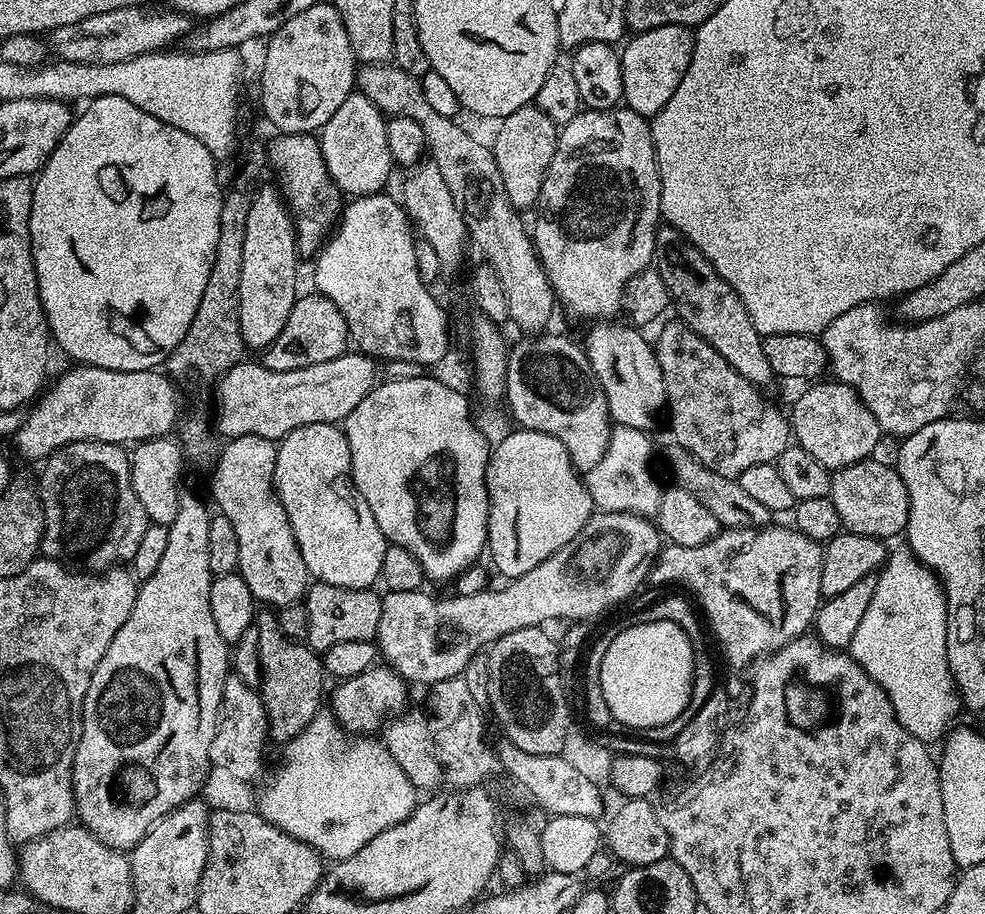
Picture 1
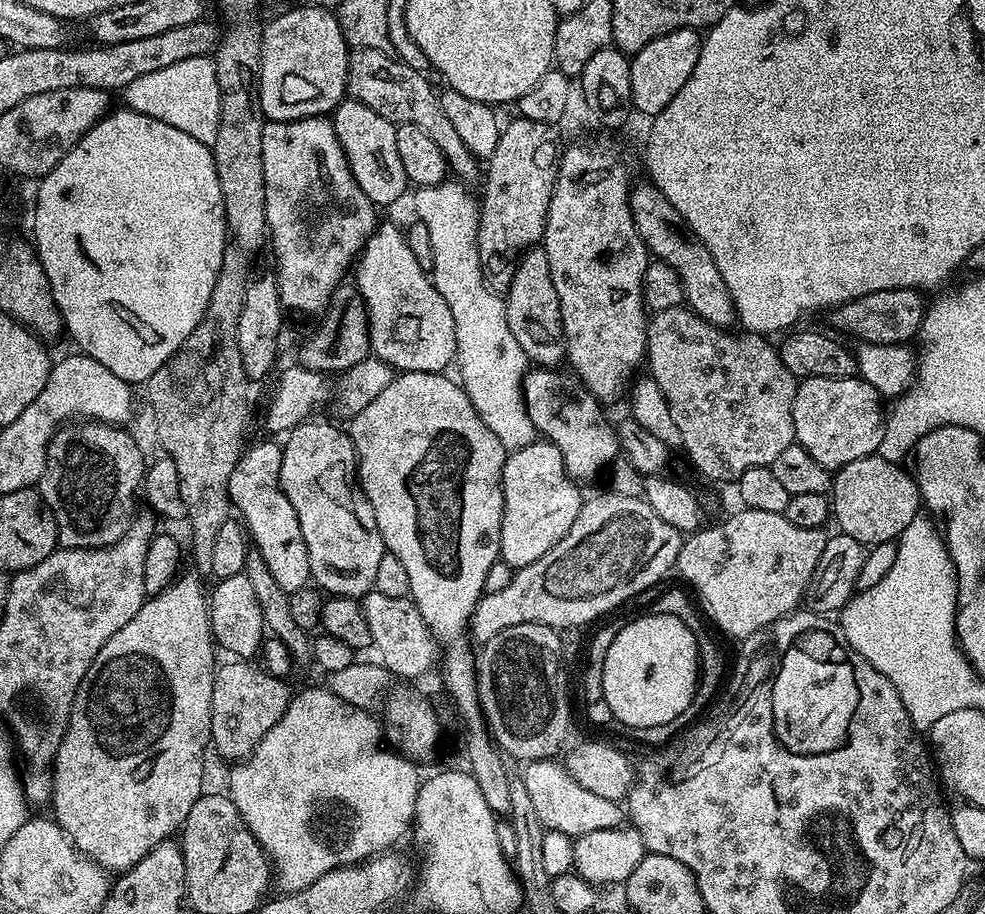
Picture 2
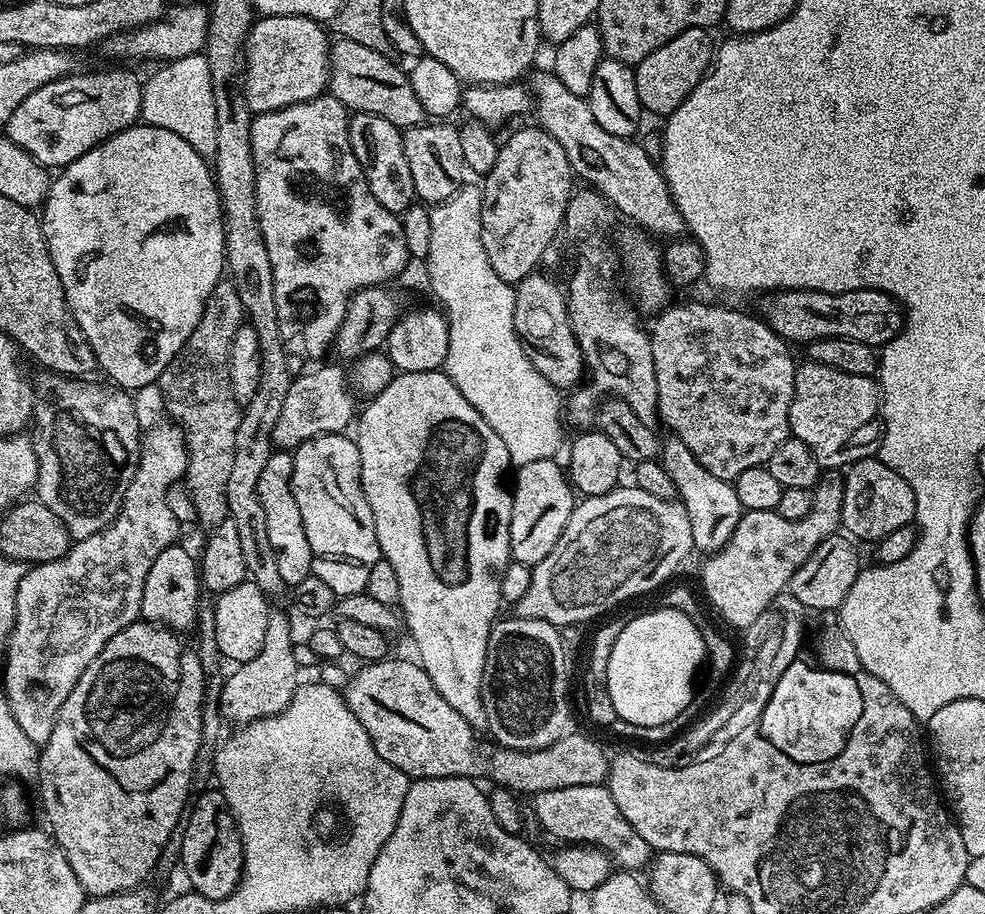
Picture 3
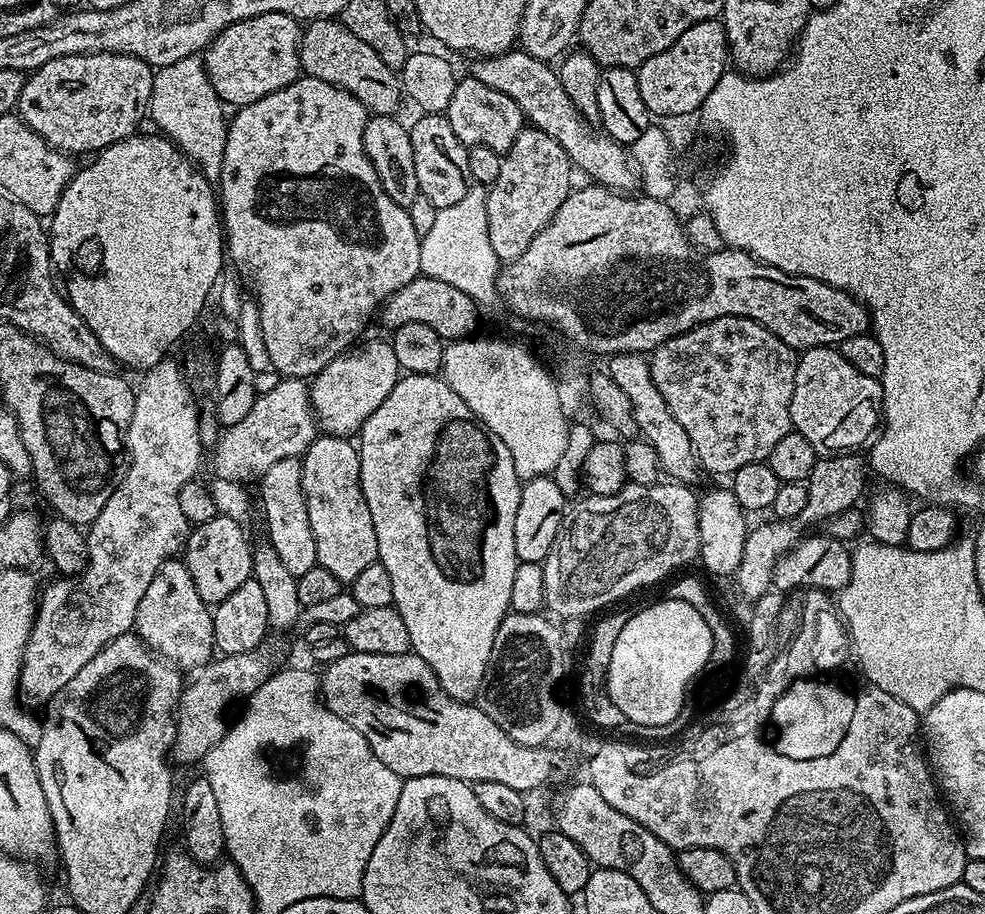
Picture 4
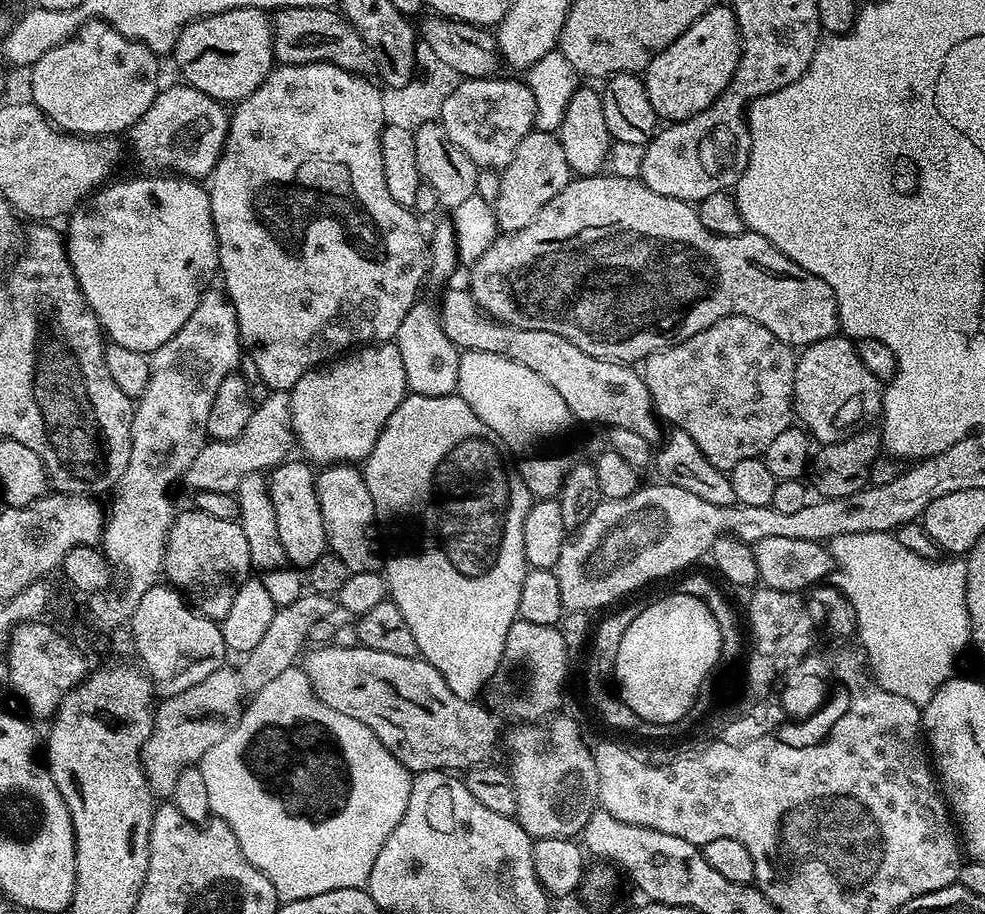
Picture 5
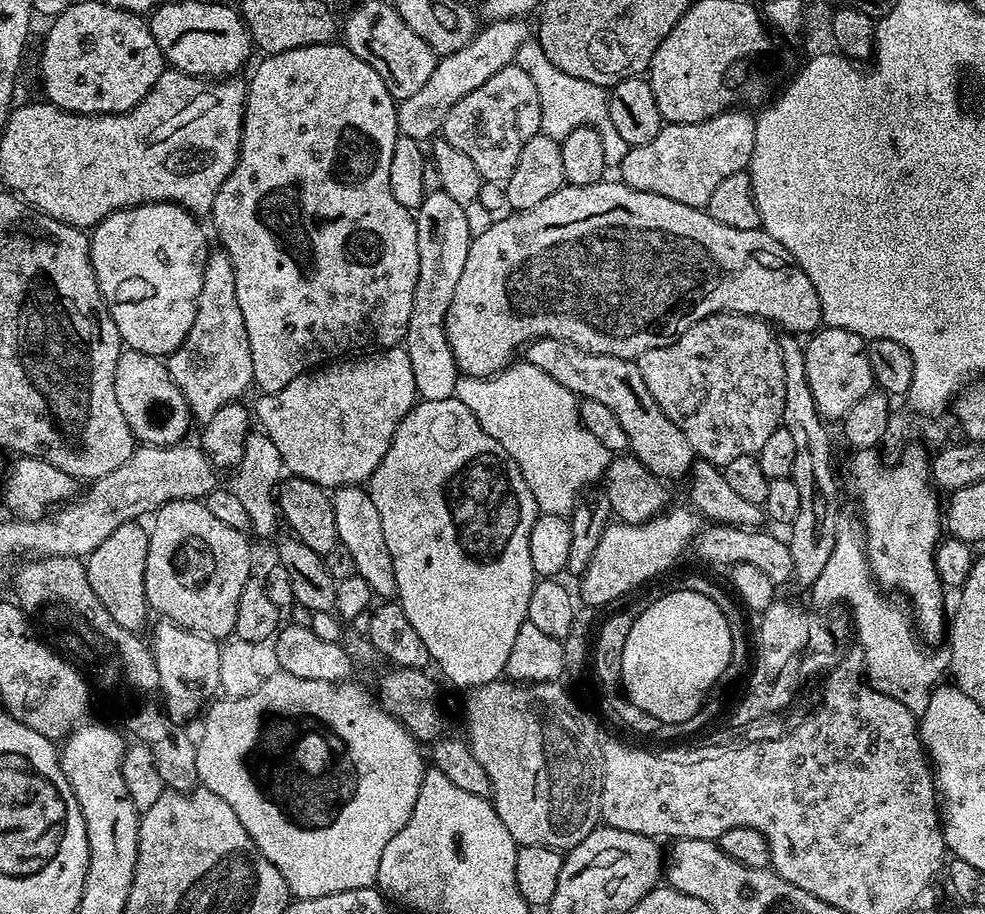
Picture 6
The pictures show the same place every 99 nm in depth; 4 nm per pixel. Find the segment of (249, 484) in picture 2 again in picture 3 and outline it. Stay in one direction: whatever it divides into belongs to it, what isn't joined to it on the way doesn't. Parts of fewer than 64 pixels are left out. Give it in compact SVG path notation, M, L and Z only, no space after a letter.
M276 450L258 477L258 498L262 502L262 510L266 510L266 534L270 534L270 546L274 546L274 559L278 561L278 570L282 573L282 582L286 586L295 586L302 582L302 578L312 575L310 541L306 538L302 513L298 510L298 502L294 502L292 493L293 474L292 452Z

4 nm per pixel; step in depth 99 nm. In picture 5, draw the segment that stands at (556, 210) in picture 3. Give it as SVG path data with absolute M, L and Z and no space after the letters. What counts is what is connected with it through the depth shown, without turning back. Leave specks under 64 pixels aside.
M537 130L526 134L526 138L518 142L518 150L514 150L510 166L503 168L499 175L501 186L494 207L497 229L504 234L530 226L530 222L538 218L538 210L542 210L542 206L546 206L546 202L550 202L550 198L554 198L554 194L558 194L573 179L559 135Z

